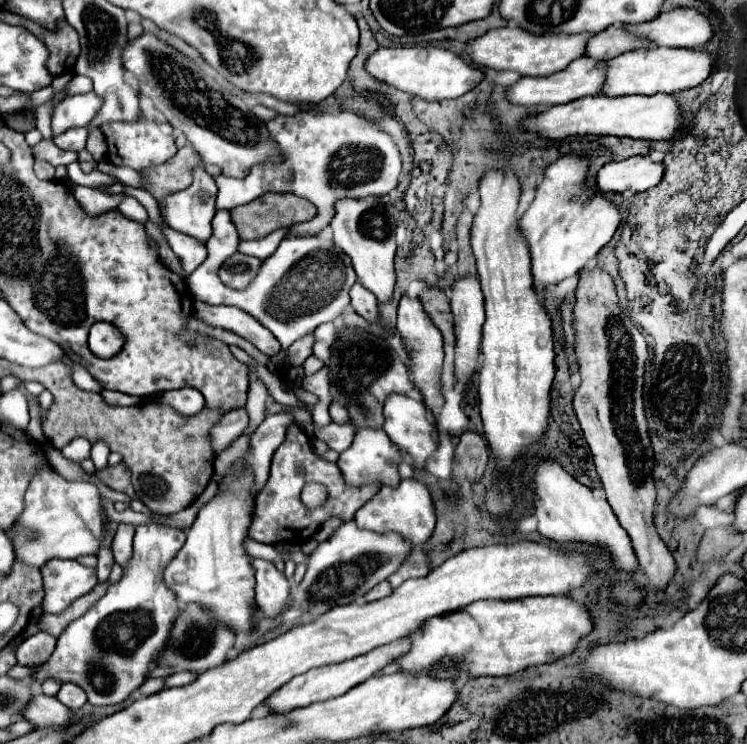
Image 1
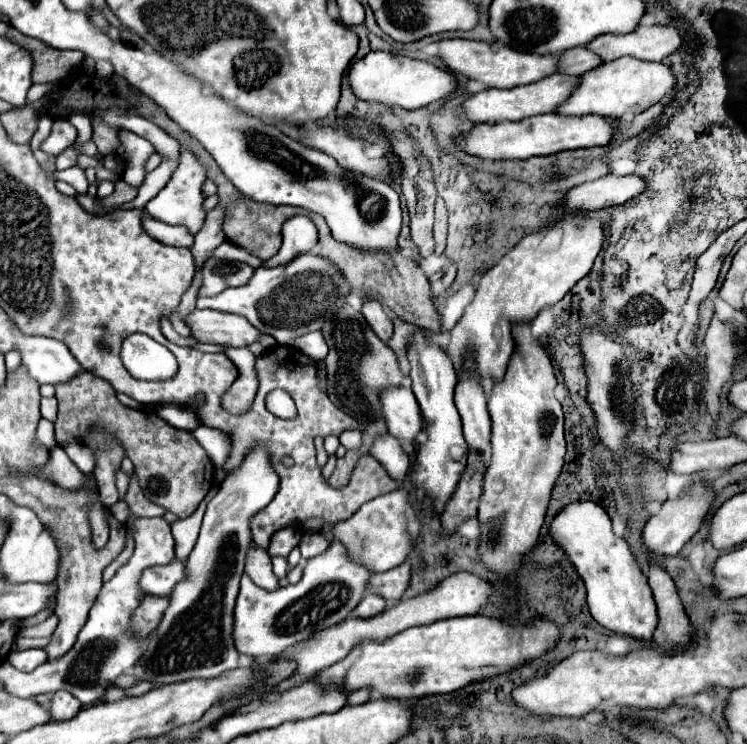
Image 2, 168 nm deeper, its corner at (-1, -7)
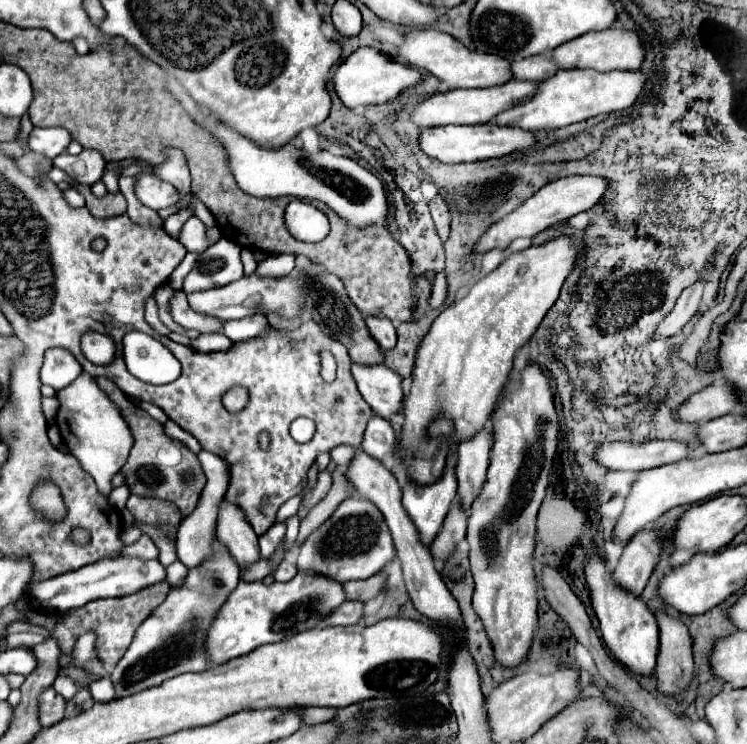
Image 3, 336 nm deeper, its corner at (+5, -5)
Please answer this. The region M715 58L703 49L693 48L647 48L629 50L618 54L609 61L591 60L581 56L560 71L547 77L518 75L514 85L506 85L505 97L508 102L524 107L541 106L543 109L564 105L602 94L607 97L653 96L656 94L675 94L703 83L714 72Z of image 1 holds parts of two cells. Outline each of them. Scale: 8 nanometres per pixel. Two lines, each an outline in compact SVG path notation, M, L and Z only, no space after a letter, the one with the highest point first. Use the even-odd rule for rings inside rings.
M647 48L629 50L606 61L606 76L599 94L607 97L675 94L703 83L714 72L715 58L703 49Z
M581 56L574 59L571 63L560 71L548 75L547 77L529 77L518 75L514 85L506 85L505 97L508 102L524 107L541 106L543 109L554 107L555 105L564 105L589 97L599 95L599 90L603 87L606 76L605 61L591 60L591 57Z

